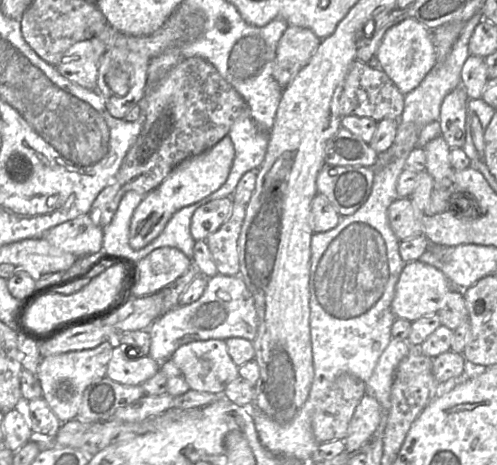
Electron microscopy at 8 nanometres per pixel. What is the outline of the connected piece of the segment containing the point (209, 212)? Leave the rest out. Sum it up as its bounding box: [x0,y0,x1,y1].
[190,197,233,241]

